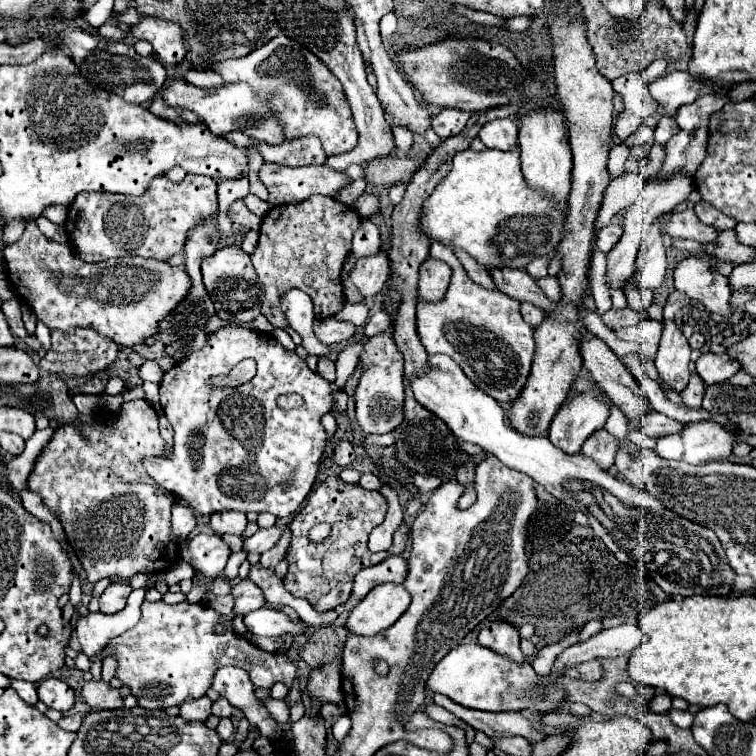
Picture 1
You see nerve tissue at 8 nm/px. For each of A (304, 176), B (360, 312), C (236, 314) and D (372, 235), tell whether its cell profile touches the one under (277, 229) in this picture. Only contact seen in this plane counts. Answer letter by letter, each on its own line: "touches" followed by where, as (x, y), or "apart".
A: touches (304, 199)
B: touches (339, 310)
C: touches (259, 281)
D: touches (353, 235)

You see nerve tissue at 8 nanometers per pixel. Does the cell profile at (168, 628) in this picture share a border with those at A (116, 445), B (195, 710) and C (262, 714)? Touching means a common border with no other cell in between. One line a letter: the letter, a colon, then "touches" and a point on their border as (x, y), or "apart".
A: apart
B: touches (192, 700)
C: touches (235, 666)

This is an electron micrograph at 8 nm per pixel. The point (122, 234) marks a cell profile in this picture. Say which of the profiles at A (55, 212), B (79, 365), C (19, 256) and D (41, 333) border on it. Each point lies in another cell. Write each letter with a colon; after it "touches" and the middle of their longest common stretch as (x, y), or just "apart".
A: touches (66, 217)
B: apart
C: touches (112, 257)
D: apart

